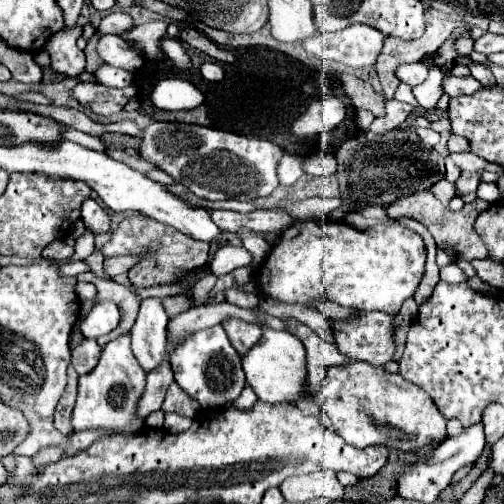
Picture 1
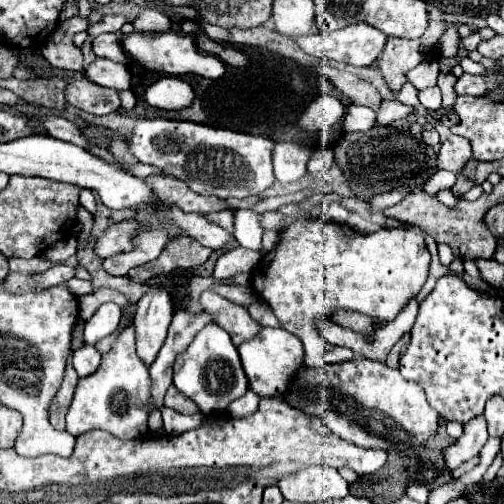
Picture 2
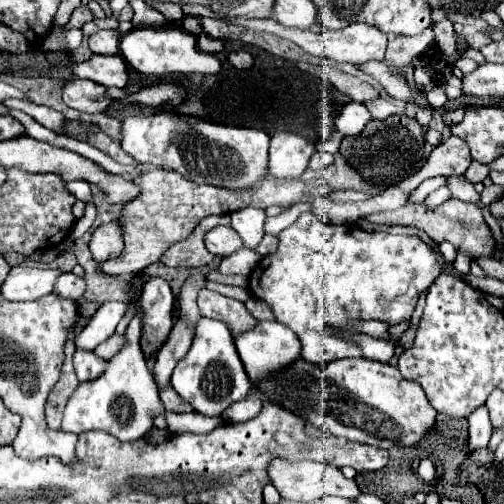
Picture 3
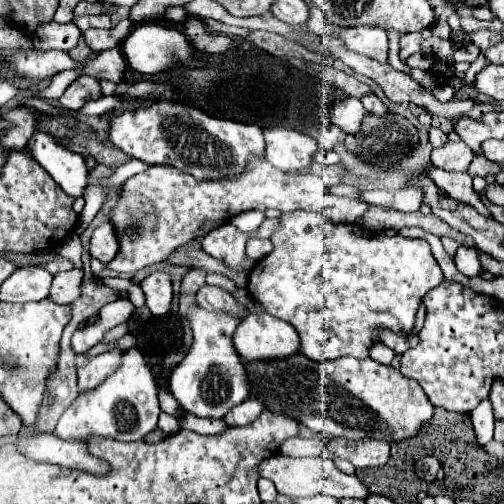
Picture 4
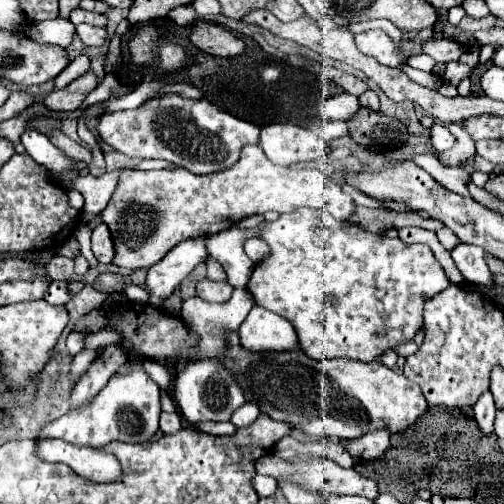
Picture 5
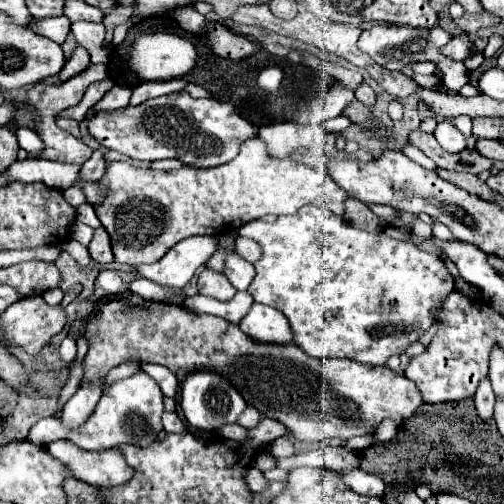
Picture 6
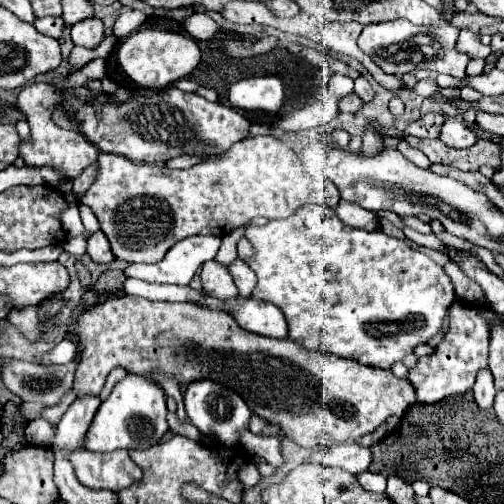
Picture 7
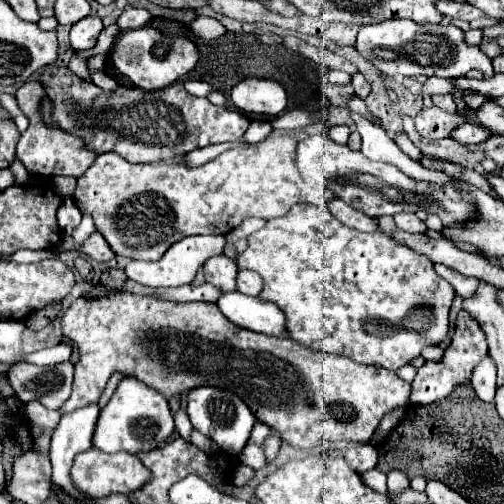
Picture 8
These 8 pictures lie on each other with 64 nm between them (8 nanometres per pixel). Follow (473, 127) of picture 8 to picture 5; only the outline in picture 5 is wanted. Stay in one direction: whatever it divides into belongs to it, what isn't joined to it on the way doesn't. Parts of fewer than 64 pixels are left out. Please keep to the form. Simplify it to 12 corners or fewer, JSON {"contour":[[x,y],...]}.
{"contour":[[442,124],[430,128],[430,140],[436,150],[454,146],[454,136]]}

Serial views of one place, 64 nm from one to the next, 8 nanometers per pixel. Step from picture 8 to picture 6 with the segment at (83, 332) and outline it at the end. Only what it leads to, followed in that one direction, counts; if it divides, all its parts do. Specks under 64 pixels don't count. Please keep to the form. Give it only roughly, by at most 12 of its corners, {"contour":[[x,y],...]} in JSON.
{"contour":[[136,296],[88,324],[82,382],[128,360],[208,368],[320,444],[424,404],[388,366],[256,344]]}

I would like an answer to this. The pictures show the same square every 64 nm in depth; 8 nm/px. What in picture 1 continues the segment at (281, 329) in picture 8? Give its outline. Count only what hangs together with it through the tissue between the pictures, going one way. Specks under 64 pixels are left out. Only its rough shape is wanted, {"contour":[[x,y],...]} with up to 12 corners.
{"contour":[[264,328],[242,356],[248,384],[268,404],[296,404],[306,354],[288,330]]}

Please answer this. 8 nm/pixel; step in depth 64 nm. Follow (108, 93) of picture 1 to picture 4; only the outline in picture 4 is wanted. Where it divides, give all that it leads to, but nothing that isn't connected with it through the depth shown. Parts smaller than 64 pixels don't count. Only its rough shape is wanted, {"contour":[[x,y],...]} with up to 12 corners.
{"contour":[[92,76],[76,78],[60,98],[70,110],[102,98]]}

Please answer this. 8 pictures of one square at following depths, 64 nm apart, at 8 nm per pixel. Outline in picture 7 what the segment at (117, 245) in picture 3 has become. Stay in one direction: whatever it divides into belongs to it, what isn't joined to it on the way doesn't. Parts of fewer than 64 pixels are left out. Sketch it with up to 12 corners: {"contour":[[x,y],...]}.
{"contour":[[102,230],[88,238],[88,254],[94,262],[114,260]]}

